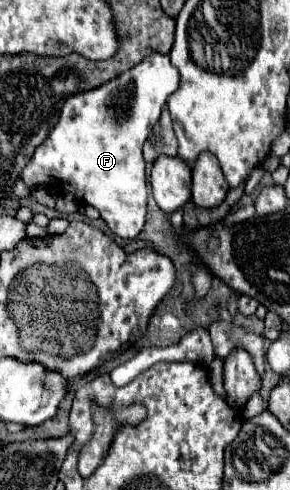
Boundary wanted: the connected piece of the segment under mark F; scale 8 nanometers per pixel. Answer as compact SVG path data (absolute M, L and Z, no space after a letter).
M148 54L132 70L100 88L72 94L60 112L58 124L34 150L22 170L28 190L46 186L56 194L72 192L80 202L100 210L110 230L134 238L146 218L146 174L142 146L160 118L166 98L178 90L180 72L164 54Z

